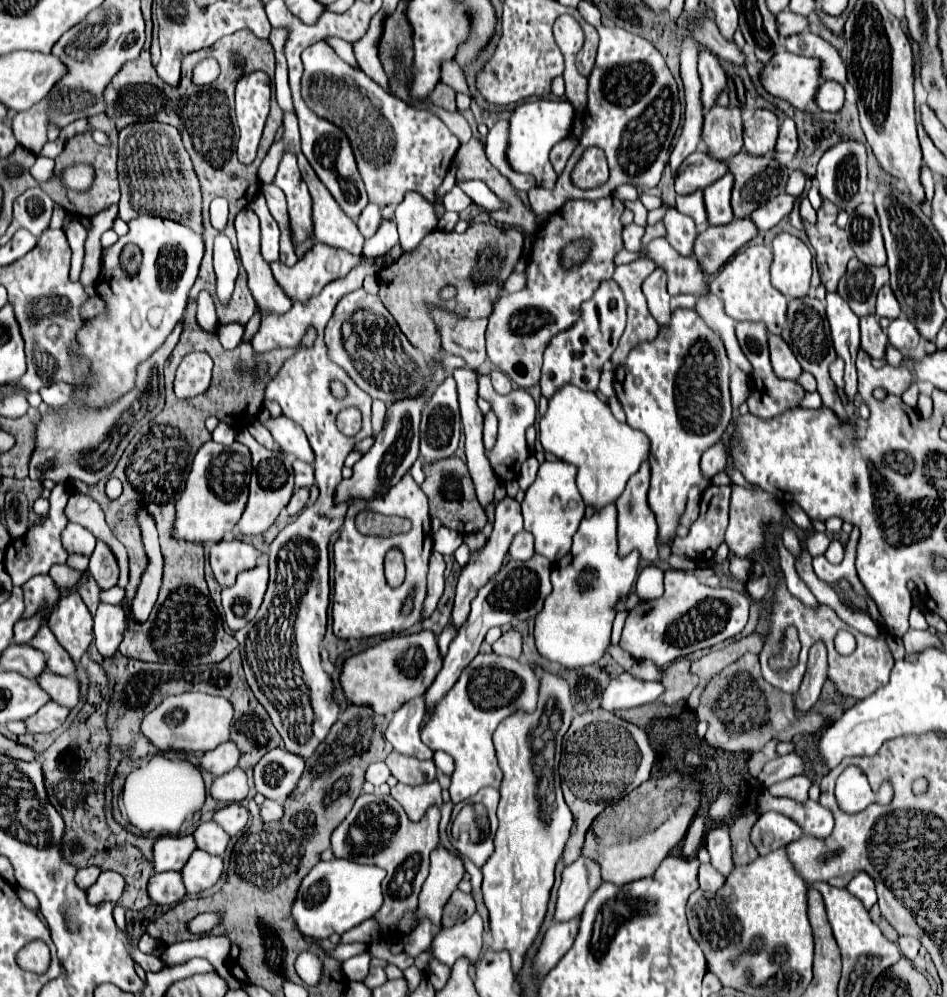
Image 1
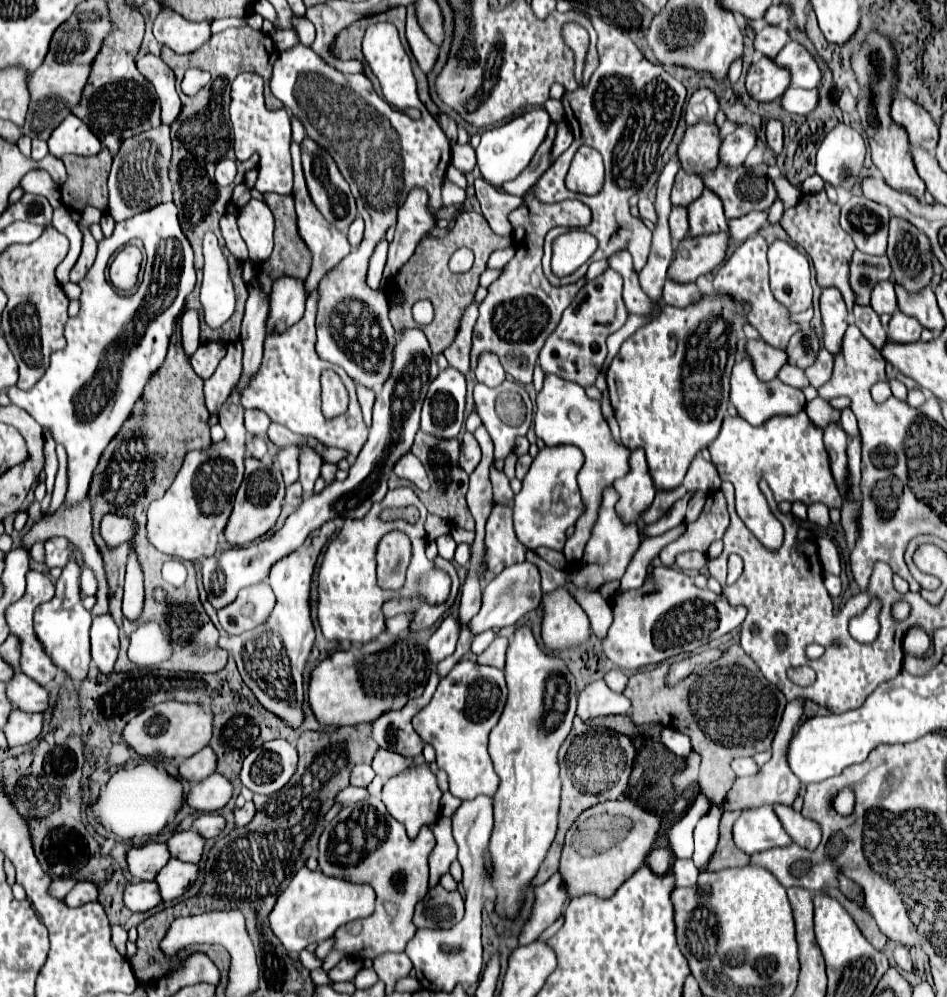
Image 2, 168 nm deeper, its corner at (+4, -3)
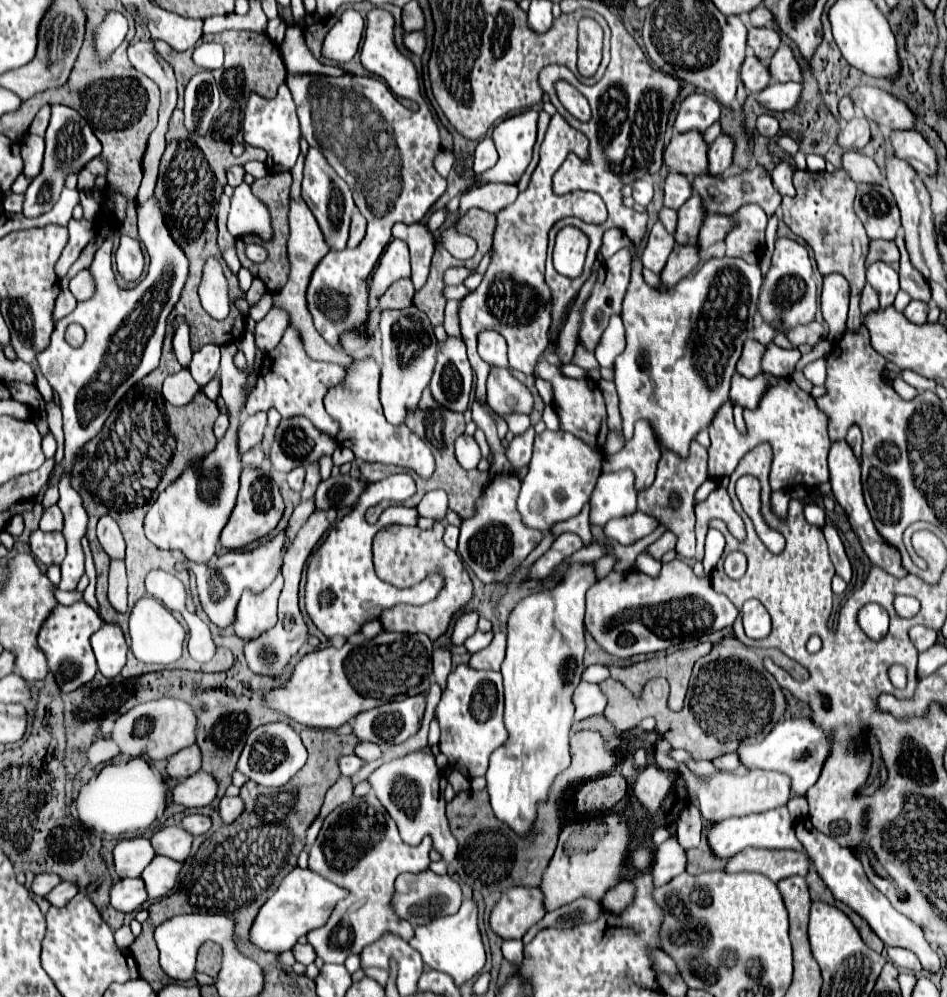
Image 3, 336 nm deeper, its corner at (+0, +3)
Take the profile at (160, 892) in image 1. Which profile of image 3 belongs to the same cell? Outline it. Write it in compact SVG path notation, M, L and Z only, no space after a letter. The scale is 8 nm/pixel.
M120 879L110 889L110 905L116 911L136 911L148 899L142 879Z

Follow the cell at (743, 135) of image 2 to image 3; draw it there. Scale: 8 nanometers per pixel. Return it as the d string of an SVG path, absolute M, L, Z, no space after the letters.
M720 135L708 149L708 173L722 175L730 163L734 153L734 141L728 135Z

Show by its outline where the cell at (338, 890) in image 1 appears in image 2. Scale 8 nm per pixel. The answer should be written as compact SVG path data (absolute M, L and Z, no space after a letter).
M302 867L286 891L278 897L270 913L270 927L286 951L300 953L310 943L320 943L332 937L338 927L354 919L368 917L374 911L374 899L376 895L370 885L356 885L352 881L342 881L342 877L324 875L320 869L312 871L308 867Z

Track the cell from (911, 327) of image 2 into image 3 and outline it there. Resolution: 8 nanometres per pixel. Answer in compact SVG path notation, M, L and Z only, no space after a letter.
M910 301L910 305L904 309L904 315L912 321L912 323L926 323L926 315L928 315L928 303L922 301Z

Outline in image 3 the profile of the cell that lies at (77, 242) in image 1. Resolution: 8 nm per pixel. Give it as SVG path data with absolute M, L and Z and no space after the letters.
M70 219L70 223L68 223L68 243L66 243L66 247L64 247L64 251L62 251L62 255L56 263L56 275L60 279L68 273L70 265L80 257L84 247L94 237L96 237L96 233L94 233L94 223L92 221L88 221L88 219L80 219L80 221Z

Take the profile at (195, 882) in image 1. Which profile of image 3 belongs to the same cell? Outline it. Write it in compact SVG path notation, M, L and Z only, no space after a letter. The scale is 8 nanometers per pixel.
M156 857L152 859L152 863L142 871L142 881L146 885L146 893L150 901L162 899L176 883L178 871L180 871L180 863L168 857Z

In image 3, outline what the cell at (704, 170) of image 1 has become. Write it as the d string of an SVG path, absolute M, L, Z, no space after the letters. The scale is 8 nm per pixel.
M668 173L668 181L664 187L664 207L680 209L690 195L692 195L690 181L680 173Z

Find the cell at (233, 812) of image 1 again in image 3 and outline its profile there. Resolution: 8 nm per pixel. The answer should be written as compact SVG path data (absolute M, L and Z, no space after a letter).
M186 815L180 825L182 825L182 829L186 829L190 835L196 837L196 835L202 835L210 829L210 817L206 817L206 815Z

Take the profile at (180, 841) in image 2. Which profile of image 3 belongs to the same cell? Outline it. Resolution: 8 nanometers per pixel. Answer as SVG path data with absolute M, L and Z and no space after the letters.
M162 827L150 837L150 843L156 855L164 855L174 861L184 861L190 853L192 839L194 837L190 837L190 833L182 827Z

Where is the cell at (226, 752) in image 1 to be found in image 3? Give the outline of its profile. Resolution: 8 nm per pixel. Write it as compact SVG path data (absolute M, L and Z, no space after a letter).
M194 745L172 755L166 765L168 777L176 779L176 781L182 781L182 779L194 775L198 769L200 769L200 749Z

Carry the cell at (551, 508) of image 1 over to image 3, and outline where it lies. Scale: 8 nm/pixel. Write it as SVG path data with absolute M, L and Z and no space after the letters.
M544 431L534 439L534 455L530 471L522 481L518 511L528 527L546 533L554 523L566 521L590 501L596 479L602 473L602 455L568 431Z

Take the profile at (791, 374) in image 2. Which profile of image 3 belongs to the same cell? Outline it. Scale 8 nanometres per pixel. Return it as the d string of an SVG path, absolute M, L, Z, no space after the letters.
M774 343L766 345L766 355L762 355L762 371L770 373L770 375L784 375L788 377L794 369L794 365L800 359L800 351L798 349L782 349Z

